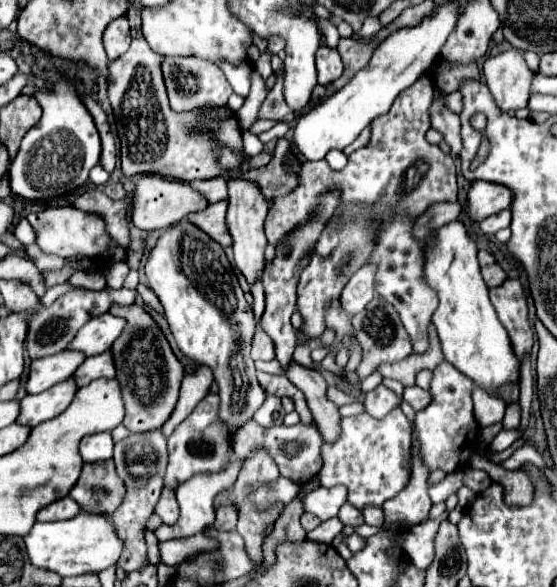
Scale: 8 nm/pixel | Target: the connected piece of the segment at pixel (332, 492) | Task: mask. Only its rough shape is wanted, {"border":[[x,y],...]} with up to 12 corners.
{"border":[[318,486],[300,494],[304,512],[328,520],[346,502],[346,488]]}

